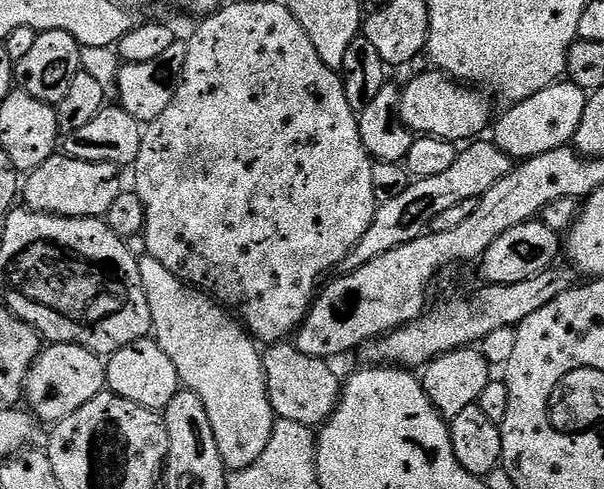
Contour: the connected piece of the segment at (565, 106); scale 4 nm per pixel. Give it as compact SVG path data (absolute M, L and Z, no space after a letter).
M560 80L554 86L545 88L525 100L508 105L506 107L508 110L500 118L498 115L493 124L495 146L501 148L501 152L508 154L512 160L526 160L533 156L541 156L541 152L553 152L553 148L571 146L575 140L577 128L581 128L581 116L585 116L588 97L588 91L582 85L570 80Z

